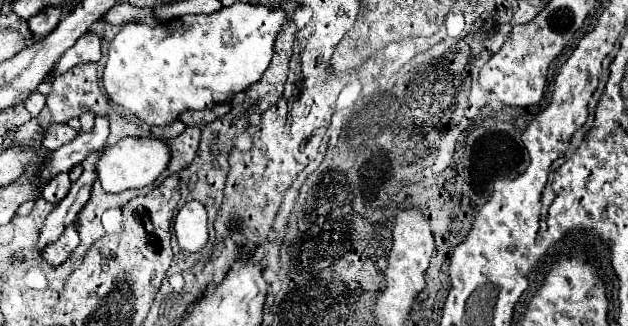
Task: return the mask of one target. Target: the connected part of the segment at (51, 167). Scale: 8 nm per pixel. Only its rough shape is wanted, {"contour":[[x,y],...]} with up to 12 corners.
{"contour":[[97,117],[91,133],[51,153],[43,169],[47,181],[71,171],[87,155],[107,145],[109,123]]}

